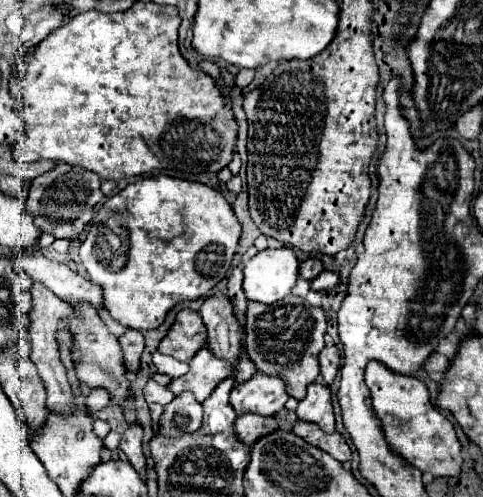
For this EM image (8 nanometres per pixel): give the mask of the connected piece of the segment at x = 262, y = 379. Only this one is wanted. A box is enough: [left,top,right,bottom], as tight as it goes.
[231,371,289,415]

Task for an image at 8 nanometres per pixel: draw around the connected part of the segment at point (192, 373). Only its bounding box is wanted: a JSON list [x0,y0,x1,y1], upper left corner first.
[169,349,231,403]

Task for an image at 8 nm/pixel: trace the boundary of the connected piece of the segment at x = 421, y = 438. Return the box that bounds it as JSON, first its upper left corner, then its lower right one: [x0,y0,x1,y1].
[365,361,461,477]

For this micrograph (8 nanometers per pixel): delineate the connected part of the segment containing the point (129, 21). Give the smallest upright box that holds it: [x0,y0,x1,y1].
[11,1,237,181]

